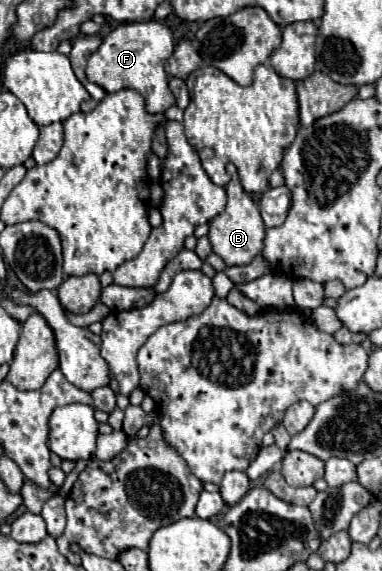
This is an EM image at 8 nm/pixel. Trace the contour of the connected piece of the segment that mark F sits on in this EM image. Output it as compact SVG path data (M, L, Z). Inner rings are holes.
M129 22L111 30L95 54L87 62L87 80L101 86L105 92L119 92L125 88L137 90L145 100L145 110L149 114L163 114L175 104L175 96L167 86L165 60L173 54L173 34L171 30L157 22Z

